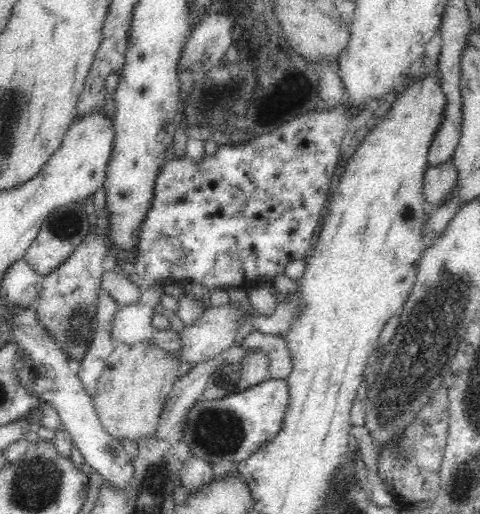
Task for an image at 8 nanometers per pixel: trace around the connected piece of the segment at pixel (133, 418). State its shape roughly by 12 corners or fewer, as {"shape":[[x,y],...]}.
{"shape":[[117,343],[92,399],[124,444],[156,432],[177,381],[171,354]]}

